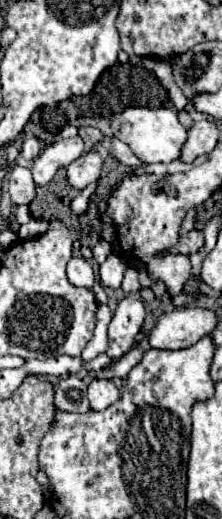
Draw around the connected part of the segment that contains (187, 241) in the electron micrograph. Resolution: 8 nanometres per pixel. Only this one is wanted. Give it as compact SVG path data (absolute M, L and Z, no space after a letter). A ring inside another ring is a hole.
M193 229L193 231L189 231L187 235L183 235L181 239L179 239L179 243L171 249L173 253L183 253L183 255L191 255L191 253L195 253L197 249L201 249L203 247L203 233L199 231L199 229Z

